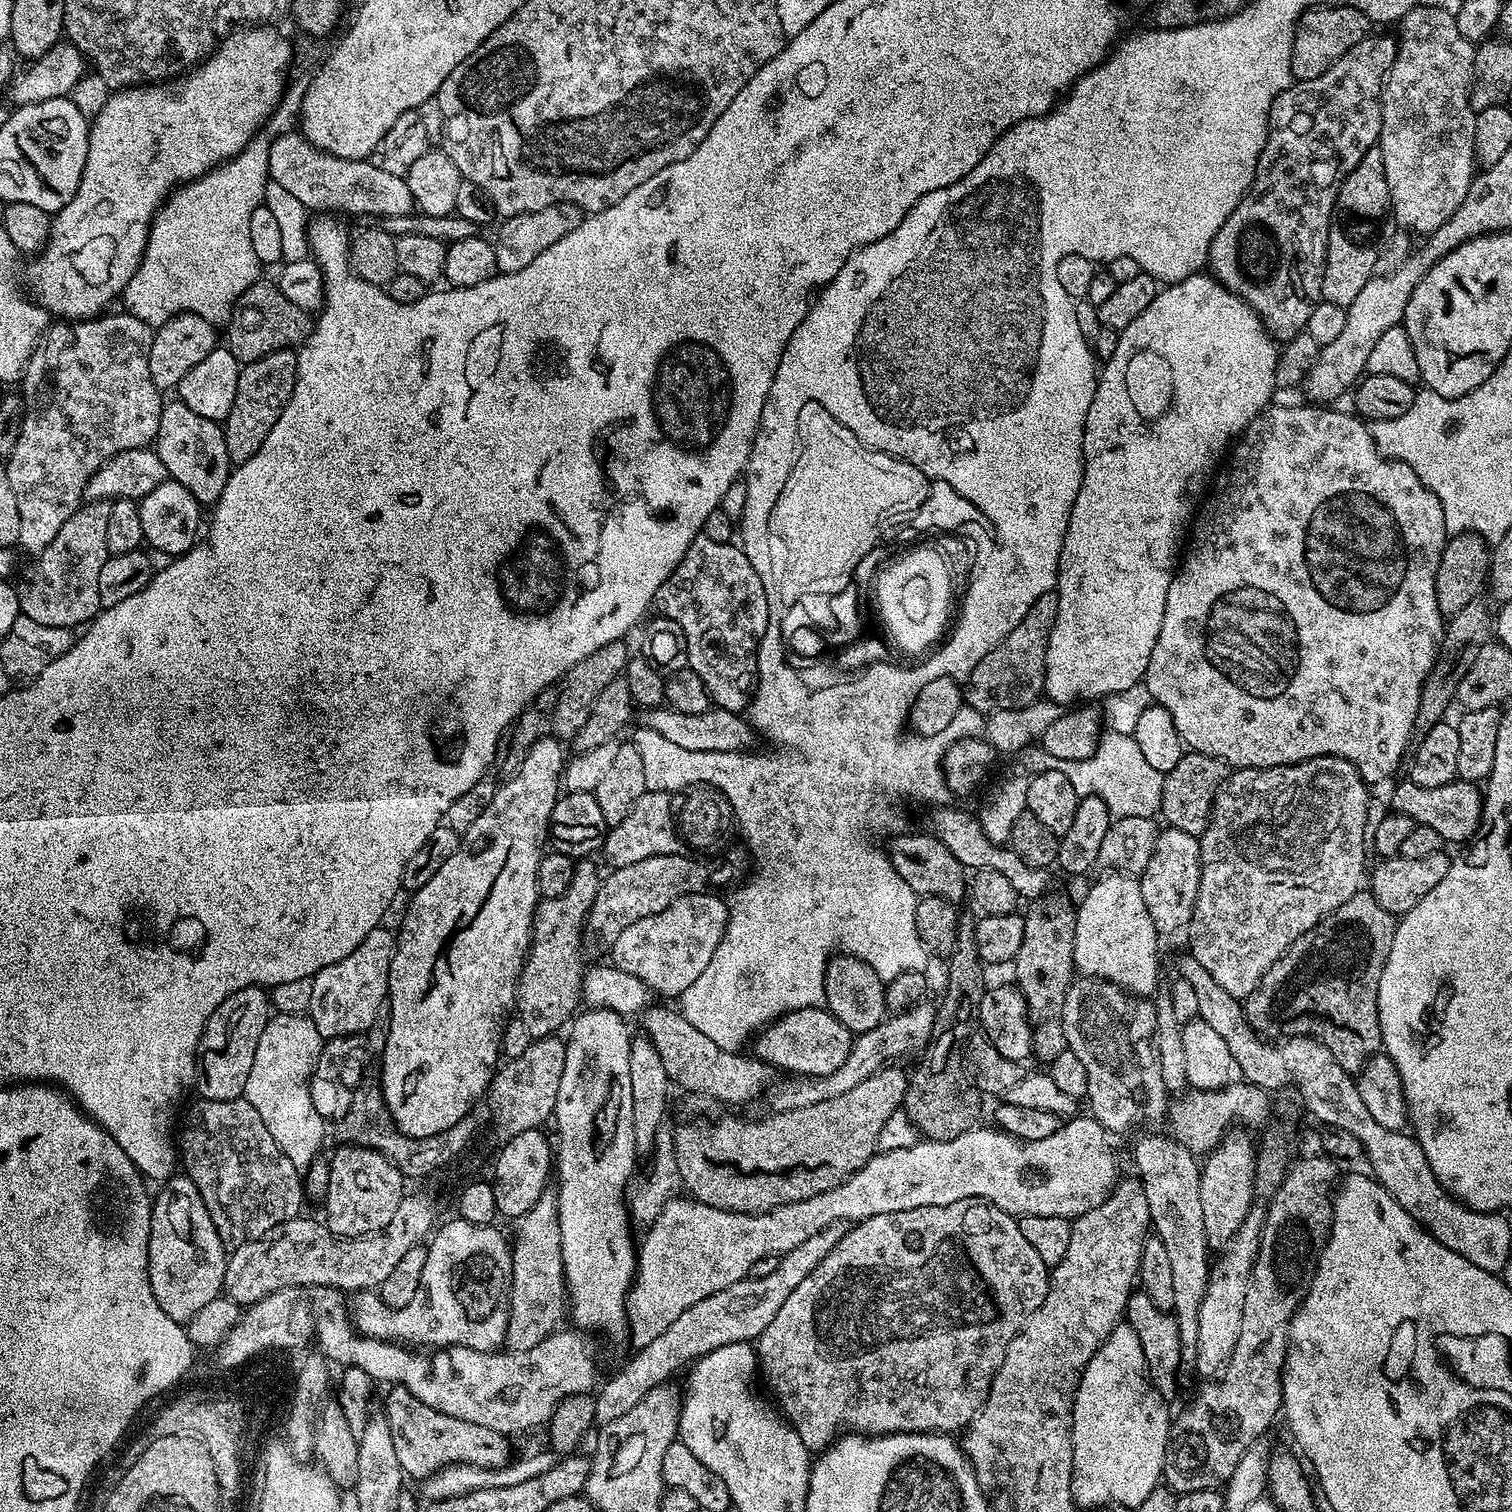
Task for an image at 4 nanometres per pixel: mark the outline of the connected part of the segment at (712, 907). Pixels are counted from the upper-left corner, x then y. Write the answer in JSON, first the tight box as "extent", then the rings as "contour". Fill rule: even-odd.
{"extent":[611,891,728,998],"contour":[[[711,891],[686,894],[670,902],[662,914],[650,914],[650,918],[638,918],[634,926],[626,926],[618,942],[614,942],[611,963],[626,970],[626,974],[634,974],[634,978],[648,987],[649,993],[673,998],[683,996],[686,986],[714,958],[714,950],[718,950],[728,928],[728,905],[712,895]]]}

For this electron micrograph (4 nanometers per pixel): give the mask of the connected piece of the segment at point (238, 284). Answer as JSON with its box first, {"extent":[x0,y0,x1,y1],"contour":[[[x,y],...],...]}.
{"extent":[122,79,308,326],"contour":[[[293,79],[285,87],[279,106],[273,110],[256,137],[243,148],[233,160],[211,168],[204,176],[181,184],[164,205],[156,211],[152,229],[148,232],[148,244],[144,247],[144,257],[130,282],[124,288],[122,301],[127,315],[138,318],[150,326],[159,326],[174,318],[179,312],[198,314],[211,324],[223,325],[232,314],[232,307],[251,284],[261,279],[262,265],[254,246],[250,242],[250,214],[264,203],[264,188],[268,178],[268,151],[281,132],[297,131],[300,110],[308,89],[308,80]]]}

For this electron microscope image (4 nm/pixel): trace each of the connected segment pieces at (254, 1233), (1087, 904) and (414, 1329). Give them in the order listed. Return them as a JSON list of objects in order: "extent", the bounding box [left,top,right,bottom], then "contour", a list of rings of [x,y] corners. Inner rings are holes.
[{"extent":[178,1099,306,1250],"contour":[[[248,1099],[201,1100],[181,1119],[178,1126],[178,1156],[183,1171],[191,1178],[202,1196],[203,1204],[225,1249],[231,1250],[246,1242],[256,1241],[282,1222],[299,1217],[306,1198],[301,1171],[283,1154],[266,1127],[262,1114]]]},{"extent":[1072,874,1160,998],"contour":[[[1104,874],[1104,877],[1085,894],[1084,901],[1079,901],[1072,962],[1077,973],[1094,976],[1098,980],[1109,980],[1137,998],[1148,998],[1157,991],[1156,983],[1160,980],[1156,939],[1158,933],[1150,918],[1150,910],[1146,910],[1146,902],[1142,902],[1139,879],[1128,874]]]},{"extent":[350,1218,512,1352],"contour":[[[453,1218],[442,1228],[431,1237],[432,1244],[427,1245],[422,1282],[410,1306],[393,1310],[372,1290],[359,1293],[353,1299],[356,1301],[351,1301],[350,1319],[359,1335],[419,1346],[424,1350],[464,1346],[479,1352],[495,1352],[504,1344],[512,1275],[509,1241],[504,1241],[496,1226],[471,1224],[459,1218]],[[472,1307],[484,1307],[484,1316],[468,1321],[456,1317],[456,1312],[464,1316]]]}]

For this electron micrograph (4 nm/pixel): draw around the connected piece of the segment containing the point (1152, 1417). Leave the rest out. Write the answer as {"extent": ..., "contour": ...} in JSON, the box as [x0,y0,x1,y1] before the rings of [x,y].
{"extent":[1072,1322,1170,1510],"contour":[[[1119,1322],[1106,1337],[1094,1358],[1084,1368],[1080,1385],[1076,1387],[1076,1401],[1072,1411],[1072,1496],[1077,1509],[1100,1508],[1117,1502],[1125,1509],[1135,1510],[1146,1494],[1161,1483],[1164,1459],[1170,1435],[1169,1405],[1148,1381],[1148,1367],[1144,1364],[1142,1342],[1127,1322]]]}

